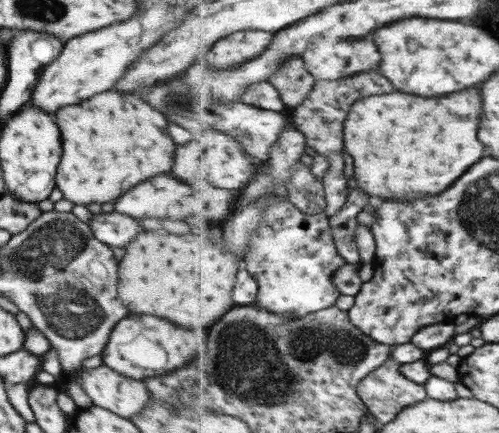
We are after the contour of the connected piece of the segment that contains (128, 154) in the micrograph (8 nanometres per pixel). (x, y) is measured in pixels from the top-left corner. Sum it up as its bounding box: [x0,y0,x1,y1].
[54,91,175,205]

